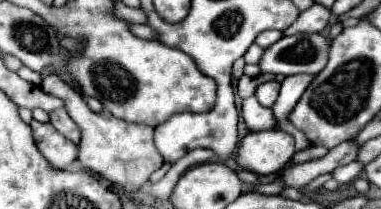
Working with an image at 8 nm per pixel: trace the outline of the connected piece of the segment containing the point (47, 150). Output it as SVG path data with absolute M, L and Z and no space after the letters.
M30 123L34 141L38 151L44 155L44 159L58 171L68 169L76 157L78 157L78 145L68 141L64 135L60 135L50 123Z

